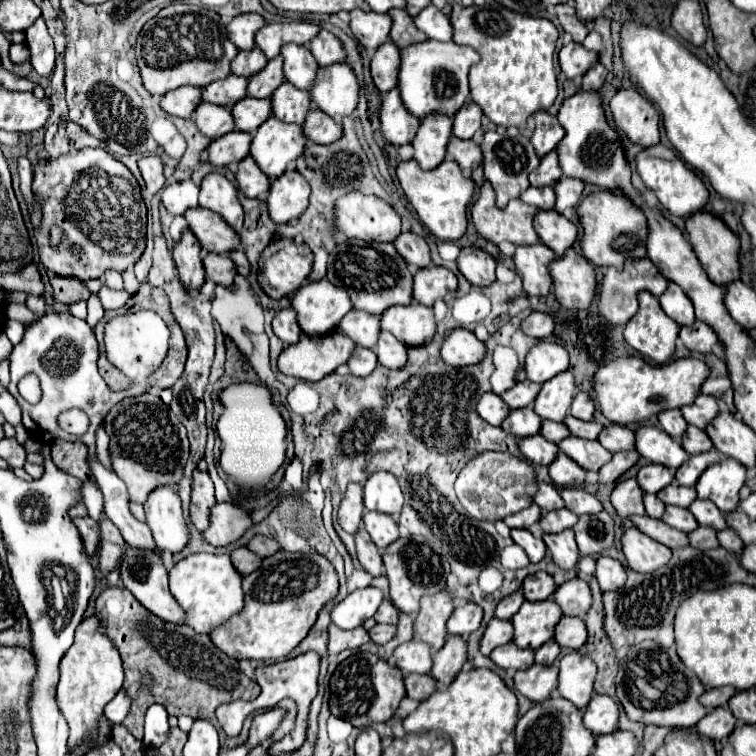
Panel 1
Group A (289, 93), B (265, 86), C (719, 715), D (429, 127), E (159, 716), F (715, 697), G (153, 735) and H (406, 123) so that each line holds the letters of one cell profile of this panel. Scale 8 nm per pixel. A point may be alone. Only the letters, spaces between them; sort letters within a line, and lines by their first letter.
A
B
C
D
E G
F
H

